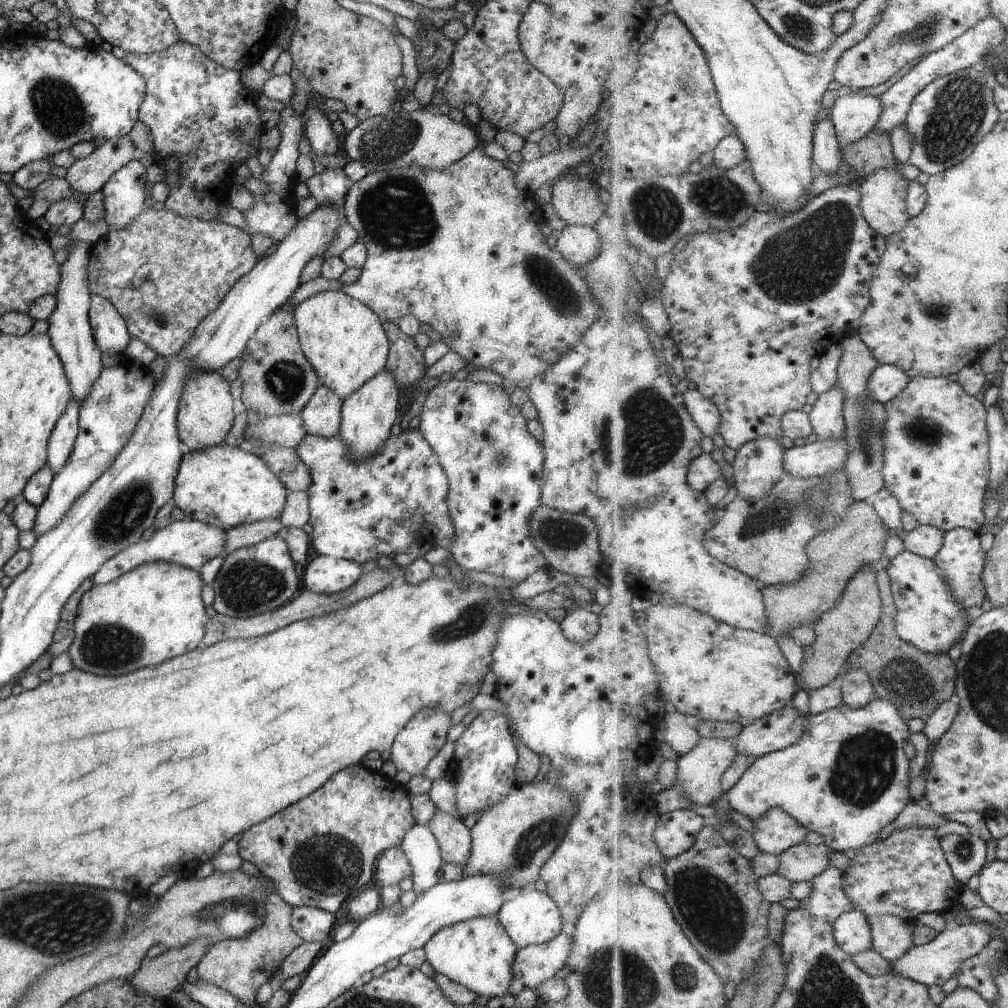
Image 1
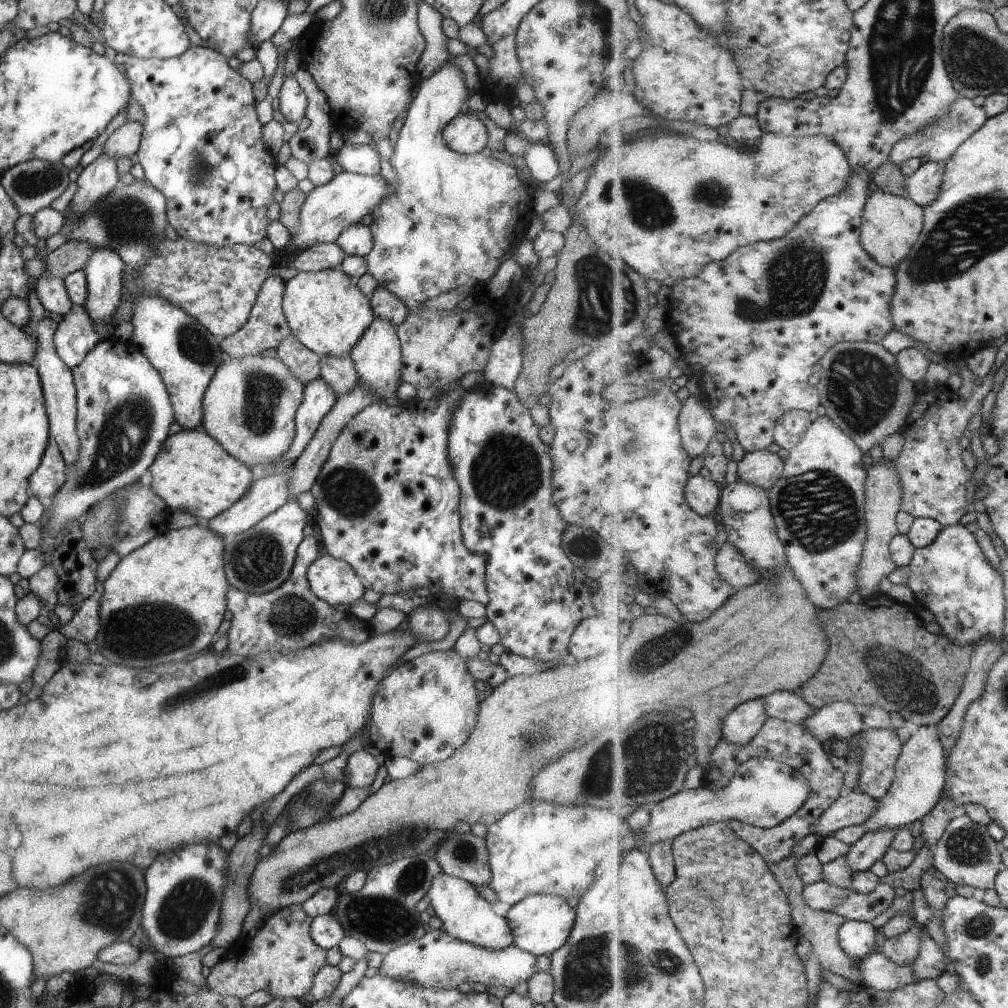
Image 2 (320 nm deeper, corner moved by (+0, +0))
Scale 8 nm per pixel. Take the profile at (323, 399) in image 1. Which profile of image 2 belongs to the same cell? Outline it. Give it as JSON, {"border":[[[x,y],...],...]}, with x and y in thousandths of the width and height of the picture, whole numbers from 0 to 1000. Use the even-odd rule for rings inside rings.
{"border":[[[320,352],[316,356],[317,373],[333,391],[342,391],[355,379],[355,371],[346,352]]]}

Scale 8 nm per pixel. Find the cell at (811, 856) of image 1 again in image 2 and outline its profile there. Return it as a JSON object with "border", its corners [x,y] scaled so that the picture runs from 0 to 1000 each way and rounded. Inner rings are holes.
{"border":[[[913,721],[896,739],[887,778],[884,779],[883,786],[871,795],[871,805],[858,817],[859,827],[872,822],[903,818],[908,813],[914,813],[931,799],[938,782],[939,754],[933,732],[931,729],[926,730],[919,721]]]}

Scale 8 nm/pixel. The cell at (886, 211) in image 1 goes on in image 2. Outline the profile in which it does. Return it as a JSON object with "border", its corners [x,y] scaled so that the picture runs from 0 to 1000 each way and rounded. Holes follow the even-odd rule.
{"border":[[[867,187],[856,209],[854,240],[863,256],[868,260],[890,268],[903,254],[917,225],[917,205],[896,196]]]}

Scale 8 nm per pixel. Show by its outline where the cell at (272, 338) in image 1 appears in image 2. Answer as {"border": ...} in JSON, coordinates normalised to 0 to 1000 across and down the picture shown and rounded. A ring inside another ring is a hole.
{"border":[[[285,334],[274,343],[275,356],[289,368],[303,383],[317,373],[317,353],[303,345],[297,338]]]}

